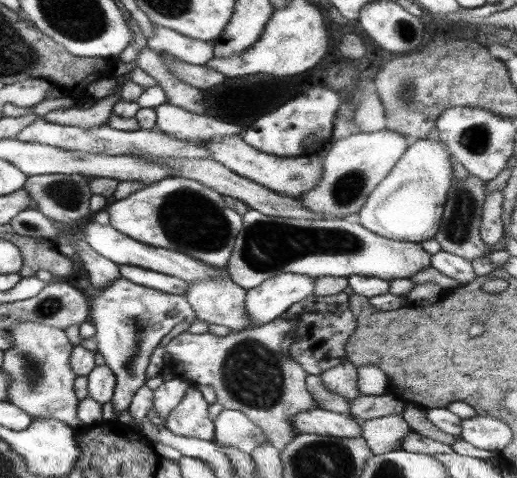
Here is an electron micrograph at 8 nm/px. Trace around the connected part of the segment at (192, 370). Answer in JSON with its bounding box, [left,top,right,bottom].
[146,318,318,451]

